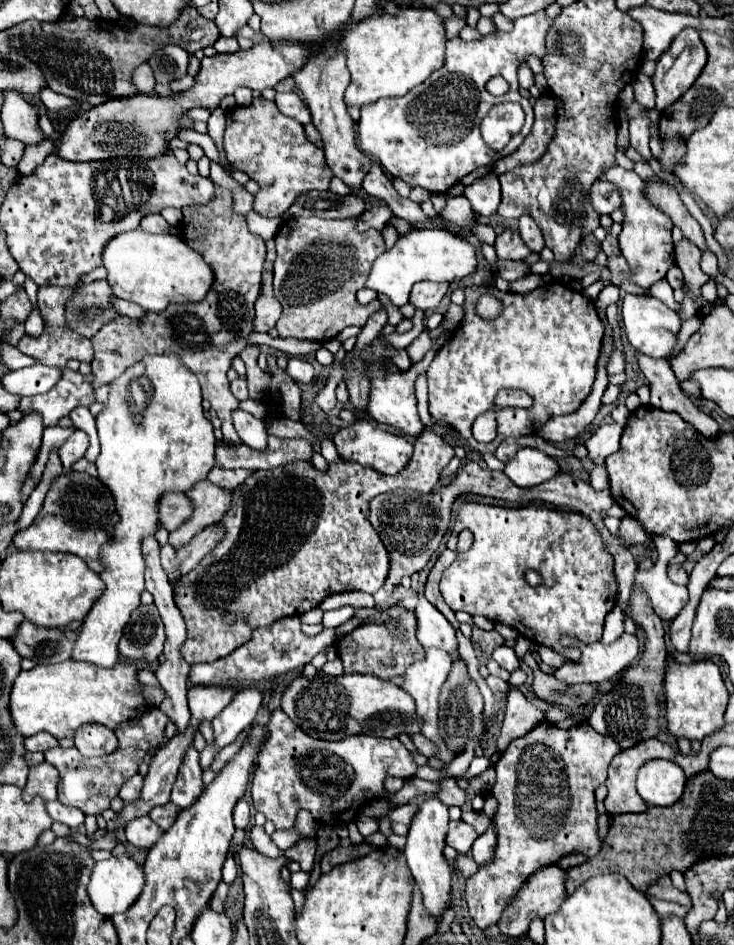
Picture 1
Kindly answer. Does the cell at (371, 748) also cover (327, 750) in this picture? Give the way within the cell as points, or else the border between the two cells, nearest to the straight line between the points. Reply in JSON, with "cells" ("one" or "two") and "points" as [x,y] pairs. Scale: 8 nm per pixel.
{"cells":"one","points":[[366,751],[355,747]]}

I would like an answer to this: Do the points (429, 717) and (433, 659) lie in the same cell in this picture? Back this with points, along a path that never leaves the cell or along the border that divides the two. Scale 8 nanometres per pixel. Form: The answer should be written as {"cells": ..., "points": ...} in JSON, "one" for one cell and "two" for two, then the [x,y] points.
{"cells":"one","points":[[430,714]]}

